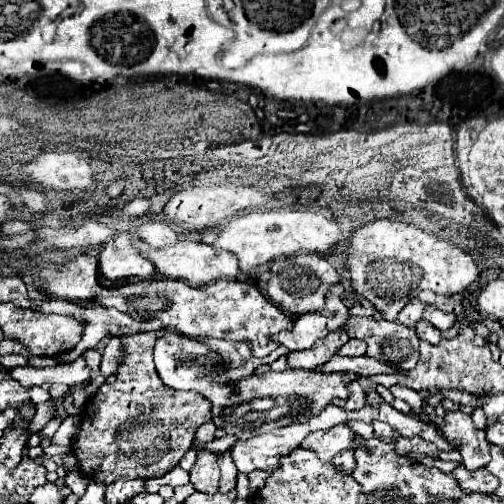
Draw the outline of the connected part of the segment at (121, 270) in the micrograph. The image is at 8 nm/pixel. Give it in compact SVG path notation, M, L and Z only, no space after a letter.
M122 232L114 242L104 246L104 250L100 252L98 270L110 282L126 278L148 280L156 272L154 266L150 266L150 262L138 250L134 250L130 236L136 236L136 232Z

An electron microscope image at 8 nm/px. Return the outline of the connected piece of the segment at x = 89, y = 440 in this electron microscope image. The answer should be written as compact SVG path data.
M154 332L122 336L126 362L114 384L104 384L84 406L80 432L72 444L80 472L102 484L118 478L156 478L170 472L190 450L198 426L212 420L210 402L198 392L178 392L162 384L152 362Z

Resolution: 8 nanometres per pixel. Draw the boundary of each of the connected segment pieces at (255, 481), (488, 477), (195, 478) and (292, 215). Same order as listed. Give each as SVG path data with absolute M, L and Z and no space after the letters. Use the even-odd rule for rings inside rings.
M255 470L248 474L250 491L253 495L256 495L259 490L261 490L268 478L271 476L271 473L263 470Z
M462 464L452 470L452 476L458 480L462 492L482 492L492 494L498 488L498 478L492 476L486 468L480 470L466 470Z
M208 450L198 452L198 460L190 470L190 482L192 482L194 490L206 492L206 494L218 492L220 470L218 470L218 464L216 464L216 458L218 456L208 452Z
M256 210L230 220L218 232L214 248L236 254L238 268L242 272L248 272L260 264L272 262L282 256L298 256L300 252L304 254L334 252L334 244L338 242L338 236L342 238L342 232L338 230L338 226L332 220L324 218L322 214L300 212L300 210L278 210L278 212Z

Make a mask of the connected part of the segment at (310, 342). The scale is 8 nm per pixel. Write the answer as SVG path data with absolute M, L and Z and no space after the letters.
M302 314L294 320L294 330L280 332L274 336L282 346L290 350L306 350L312 348L316 340L324 338L330 330L326 328L326 318L320 314Z

